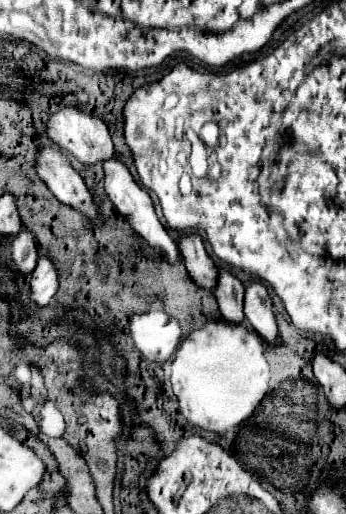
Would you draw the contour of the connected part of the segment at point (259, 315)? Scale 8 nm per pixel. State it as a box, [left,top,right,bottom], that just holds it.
[244,283,278,343]

